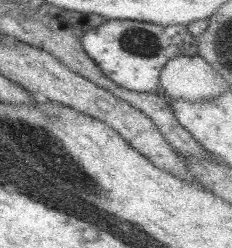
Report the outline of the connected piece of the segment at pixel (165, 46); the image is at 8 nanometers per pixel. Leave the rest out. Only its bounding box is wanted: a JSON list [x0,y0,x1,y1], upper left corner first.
[79,20,196,93]

